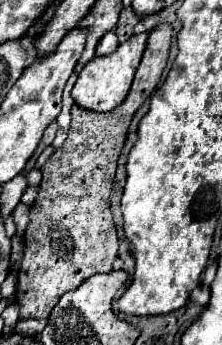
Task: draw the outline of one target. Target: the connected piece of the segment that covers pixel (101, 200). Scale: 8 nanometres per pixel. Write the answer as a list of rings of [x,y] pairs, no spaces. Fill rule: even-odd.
[[[162,23],[150,33],[148,47],[136,71],[132,89],[118,109],[102,115],[80,109],[78,105],[72,107],[72,125],[68,137],[42,167],[40,191],[30,207],[30,223],[24,233],[24,259],[20,265],[16,291],[20,319],[48,319],[50,311],[66,291],[78,289],[96,273],[112,271],[120,243],[110,211],[118,157],[126,143],[134,113],[152,95],[164,73],[170,41],[170,25]]]

